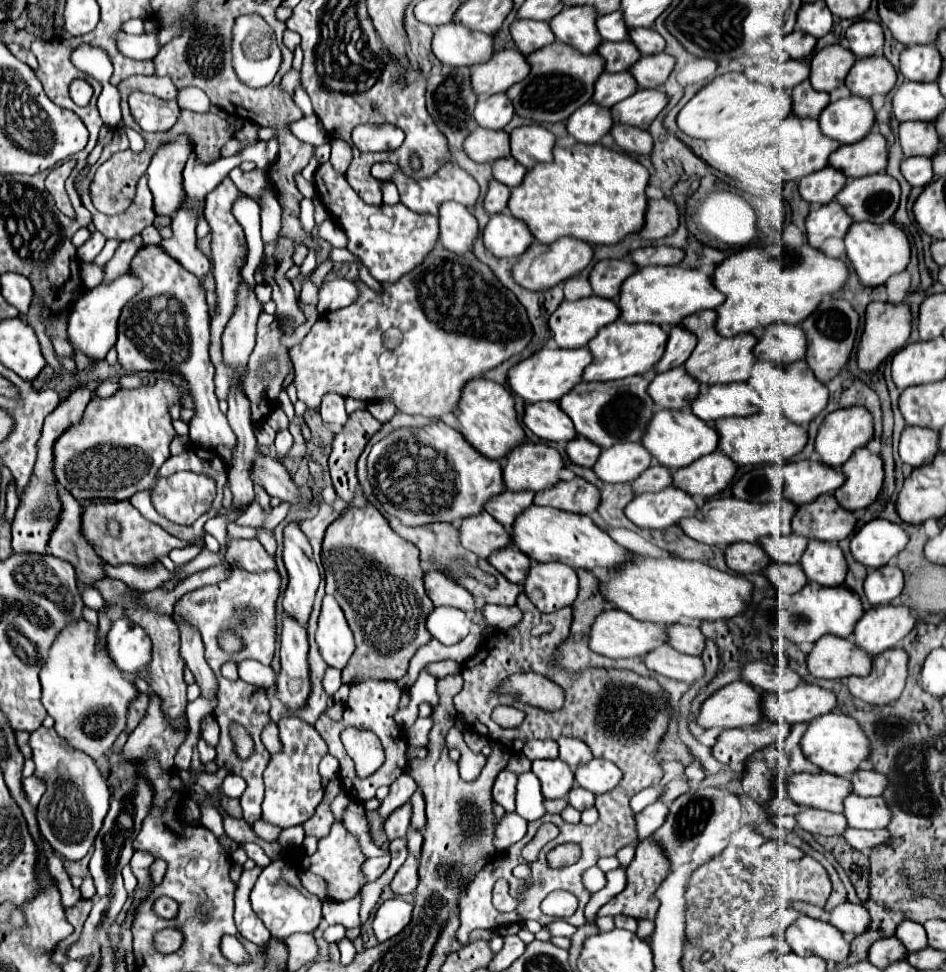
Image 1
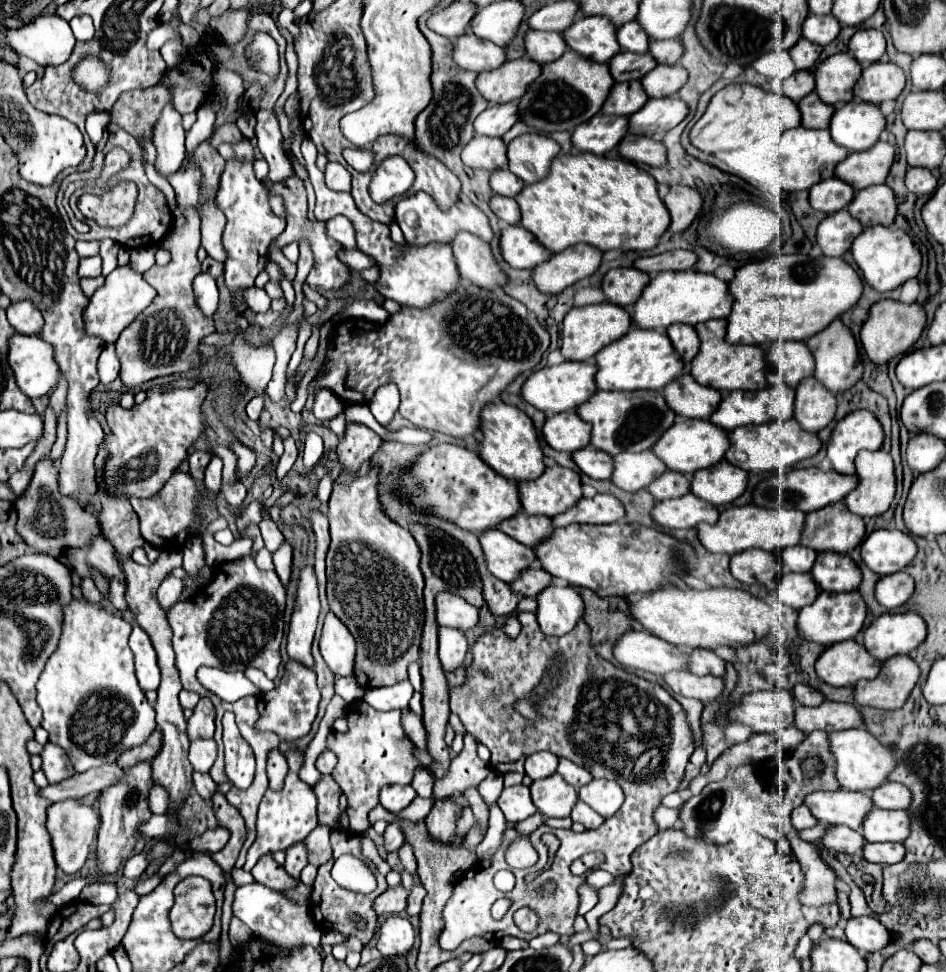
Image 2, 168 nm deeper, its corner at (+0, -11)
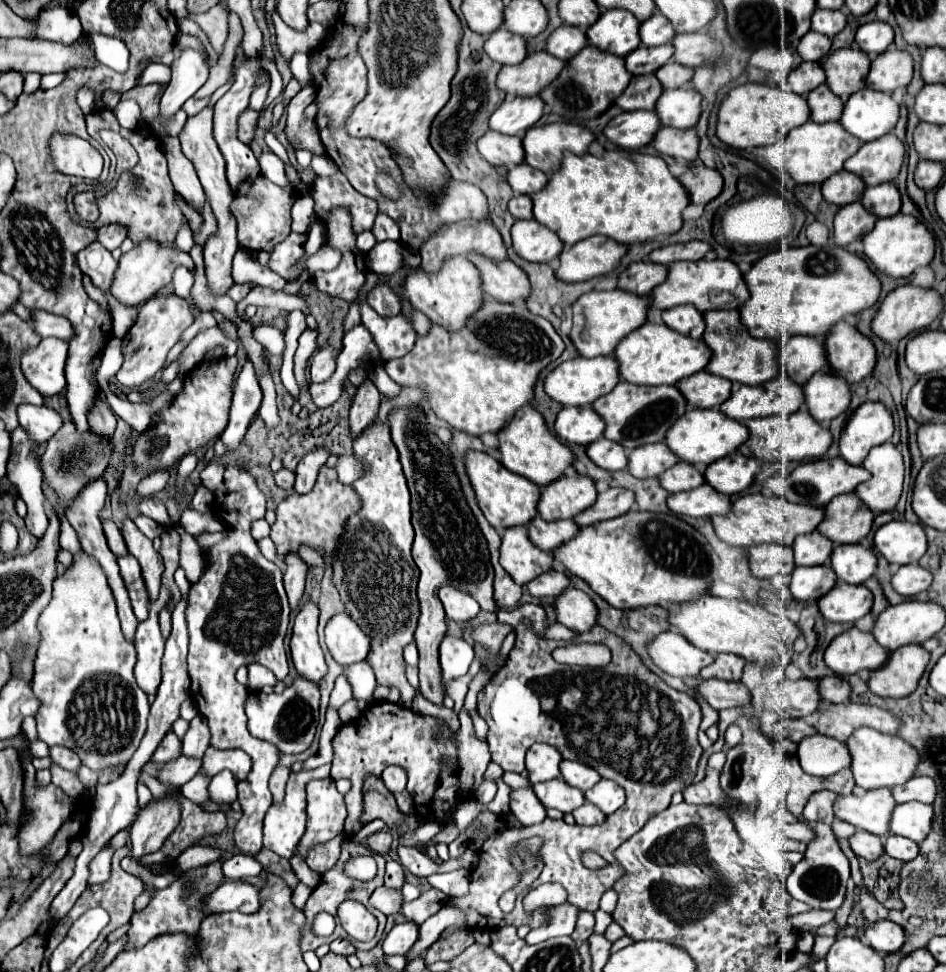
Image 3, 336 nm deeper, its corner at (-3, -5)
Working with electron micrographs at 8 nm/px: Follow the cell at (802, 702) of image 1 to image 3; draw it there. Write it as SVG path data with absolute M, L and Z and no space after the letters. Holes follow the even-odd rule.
M851 702L851 704L831 704L827 708L819 708L813 718L813 726L819 734L845 742L853 734L853 730L861 726L875 728L883 734L895 734L899 722L887 710L869 704Z

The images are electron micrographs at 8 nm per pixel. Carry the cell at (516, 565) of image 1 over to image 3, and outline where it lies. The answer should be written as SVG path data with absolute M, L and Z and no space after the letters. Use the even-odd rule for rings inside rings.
M549 570L543 576L531 580L525 588L531 596L559 596L569 586L569 578L563 572Z

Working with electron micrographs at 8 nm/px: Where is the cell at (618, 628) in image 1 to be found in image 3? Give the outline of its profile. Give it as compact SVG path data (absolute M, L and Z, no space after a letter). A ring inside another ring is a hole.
M667 630L647 644L647 654L655 666L671 676L697 676L699 670L713 662L713 654L693 648L681 634Z

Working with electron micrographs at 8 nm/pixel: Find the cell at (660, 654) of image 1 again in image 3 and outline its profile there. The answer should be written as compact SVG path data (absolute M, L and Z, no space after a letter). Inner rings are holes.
M697 676L697 686L695 690L713 706L715 710L723 708L735 708L735 706L747 706L751 702L751 694L743 682L733 682L733 680L717 680L709 678L703 680Z

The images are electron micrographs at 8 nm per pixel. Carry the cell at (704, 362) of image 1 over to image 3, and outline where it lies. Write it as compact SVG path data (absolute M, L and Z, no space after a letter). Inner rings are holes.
M709 310L703 314L703 318L707 324L705 334L703 334L703 342L713 352L709 364L705 366L707 372L721 376L721 378L727 378L731 382L749 384L749 386L763 384L777 374L779 354L777 354L773 342L771 340L757 340L757 338L749 336L745 326L741 324L739 310Z

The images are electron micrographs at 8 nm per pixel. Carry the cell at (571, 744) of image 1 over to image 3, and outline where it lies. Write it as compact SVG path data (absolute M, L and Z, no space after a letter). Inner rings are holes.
M573 760L561 762L561 776L565 778L565 782L569 782L571 786L575 786L583 792L601 780L601 776L591 766L585 766L585 764L573 762Z

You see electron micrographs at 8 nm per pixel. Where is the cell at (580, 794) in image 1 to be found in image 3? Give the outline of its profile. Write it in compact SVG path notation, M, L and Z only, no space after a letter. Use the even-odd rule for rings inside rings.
M585 802L577 810L573 810L573 816L575 816L577 824L583 824L583 826L595 826L595 824L601 824L605 820L605 814L589 802Z

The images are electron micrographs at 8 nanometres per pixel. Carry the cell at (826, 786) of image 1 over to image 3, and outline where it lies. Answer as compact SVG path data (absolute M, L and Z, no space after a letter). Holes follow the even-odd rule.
M889 788L855 790L847 796L837 796L833 812L839 820L849 822L859 830L885 834L889 830L889 820L895 804L897 802L893 802Z

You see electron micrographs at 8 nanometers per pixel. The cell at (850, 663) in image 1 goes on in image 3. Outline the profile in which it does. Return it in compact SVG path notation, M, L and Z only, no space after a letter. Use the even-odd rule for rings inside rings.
M851 628L839 634L825 650L825 664L839 676L855 674L857 670L877 670L889 658L889 650L877 644L871 632Z

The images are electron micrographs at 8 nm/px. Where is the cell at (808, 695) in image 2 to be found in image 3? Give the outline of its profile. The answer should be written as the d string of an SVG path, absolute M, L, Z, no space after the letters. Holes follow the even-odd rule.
M825 676L825 678L819 678L817 680L819 684L819 696L821 700L829 700L833 704L839 704L839 702L845 702L849 698L849 684L839 678L839 676Z

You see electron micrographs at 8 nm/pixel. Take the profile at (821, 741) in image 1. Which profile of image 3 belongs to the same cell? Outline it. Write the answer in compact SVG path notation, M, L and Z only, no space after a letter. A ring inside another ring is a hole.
M857 728L847 740L847 748L851 752L851 770L855 784L865 790L883 788L883 786L893 788L897 784L907 782L913 776L915 766L919 762L919 754L909 742L905 742L899 736L877 732L873 728Z

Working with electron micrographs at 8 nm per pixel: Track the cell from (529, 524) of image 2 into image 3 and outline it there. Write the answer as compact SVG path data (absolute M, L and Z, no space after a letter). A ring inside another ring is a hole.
M535 516L529 524L527 524L527 532L529 532L529 540L545 550L545 552L553 552L557 546L561 546L563 542L567 542L569 538L573 538L577 534L579 526L573 520L557 520L557 522L545 522L541 516Z

